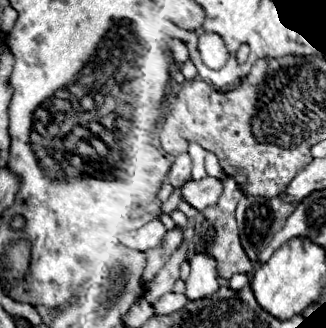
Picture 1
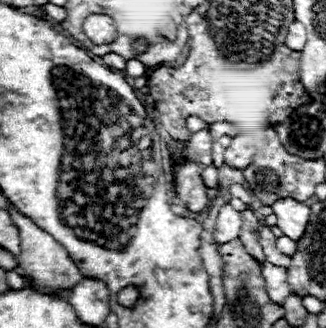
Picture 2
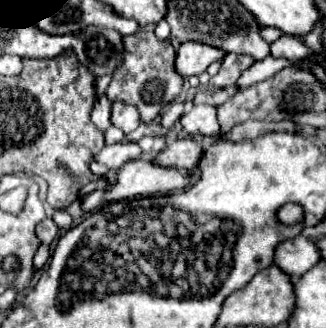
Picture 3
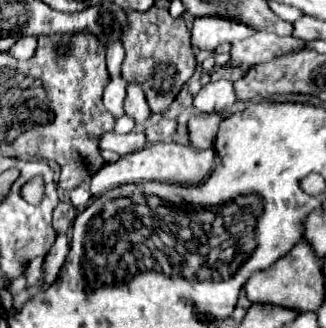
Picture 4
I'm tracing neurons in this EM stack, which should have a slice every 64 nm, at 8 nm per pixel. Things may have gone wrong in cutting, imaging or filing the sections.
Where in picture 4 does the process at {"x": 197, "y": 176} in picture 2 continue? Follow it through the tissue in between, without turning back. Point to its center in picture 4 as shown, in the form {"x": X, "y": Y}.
{"x": 204, "y": 130}

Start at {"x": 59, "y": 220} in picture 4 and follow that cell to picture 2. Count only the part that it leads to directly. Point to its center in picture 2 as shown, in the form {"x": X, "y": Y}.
{"x": 133, "y": 68}

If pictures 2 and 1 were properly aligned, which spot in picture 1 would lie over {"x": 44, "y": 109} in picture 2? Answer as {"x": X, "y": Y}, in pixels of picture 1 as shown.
{"x": 88, "y": 40}

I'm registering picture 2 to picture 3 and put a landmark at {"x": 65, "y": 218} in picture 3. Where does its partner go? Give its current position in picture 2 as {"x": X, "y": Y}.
{"x": 143, "y": 82}

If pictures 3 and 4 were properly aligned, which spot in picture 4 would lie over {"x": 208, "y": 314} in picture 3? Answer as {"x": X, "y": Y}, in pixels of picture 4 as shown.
{"x": 227, "y": 294}

